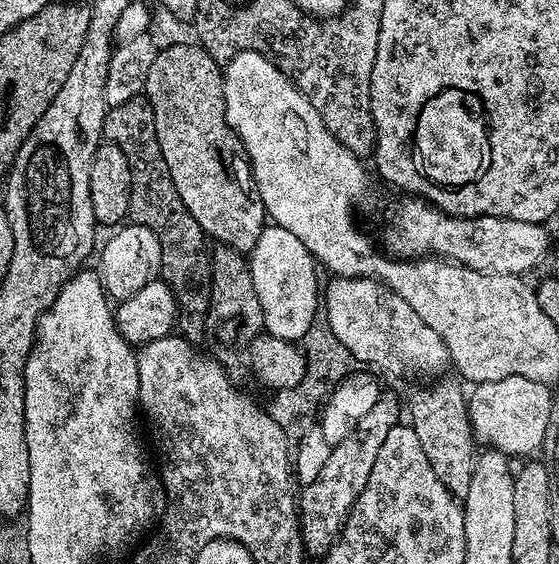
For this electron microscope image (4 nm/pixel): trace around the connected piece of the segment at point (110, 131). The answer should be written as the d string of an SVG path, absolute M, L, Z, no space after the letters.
M139 94L128 98L128 102L113 105L104 118L102 135L109 143L120 146L120 150L124 150L124 158L128 158L128 166L132 170L129 219L140 226L148 226L148 230L156 234L162 251L161 279L170 285L174 295L178 297L178 310L181 315L179 315L177 327L187 340L198 342L198 339L203 339L204 336L206 311L210 309L210 291L212 290L210 252L208 247L206 248L208 237L196 222L196 218L188 214L188 206L184 206L180 194L176 194L176 182L172 182L172 174L168 174L168 162L164 162L164 150L160 150L160 142L156 138L156 114L152 114L150 101L145 95Z

